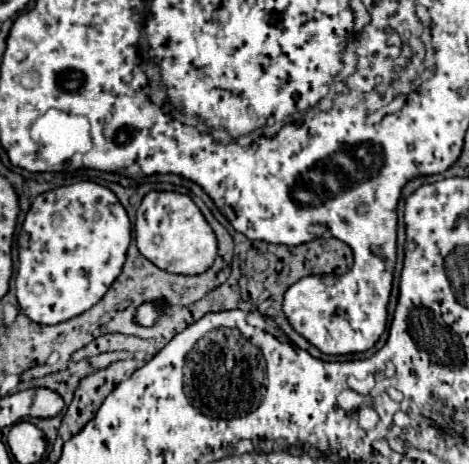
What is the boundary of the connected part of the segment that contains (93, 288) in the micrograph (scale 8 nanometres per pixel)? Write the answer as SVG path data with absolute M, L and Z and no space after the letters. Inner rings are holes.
M80 181L74 185L58 187L54 191L46 191L38 195L32 201L32 207L24 219L22 229L30 235L30 243L26 249L20 249L16 297L18 297L20 309L34 323L44 323L44 325L68 321L88 311L92 305L96 305L120 275L130 239L132 239L128 215L120 205L120 201L116 199L116 195L110 189L92 181ZM54 215L60 217L60 223L56 227L52 221Z

